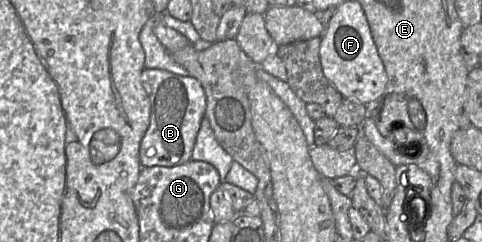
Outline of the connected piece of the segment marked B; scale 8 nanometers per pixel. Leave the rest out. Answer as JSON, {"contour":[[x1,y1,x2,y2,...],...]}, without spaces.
{"contour":[[148,68,142,71,141,82,150,98,150,122,140,144,142,167,173,167,190,161,206,110,206,95,202,85,189,75]]}

